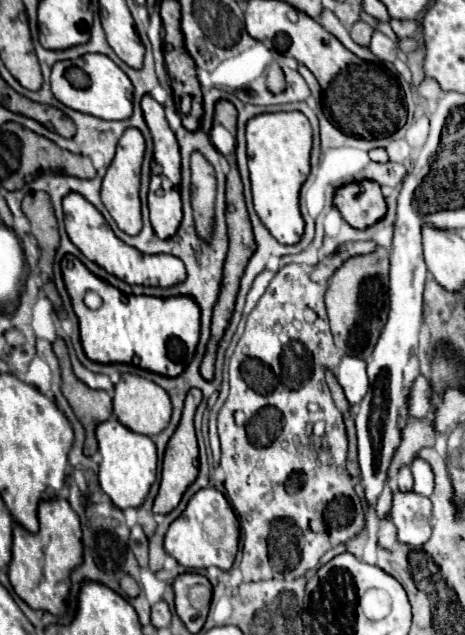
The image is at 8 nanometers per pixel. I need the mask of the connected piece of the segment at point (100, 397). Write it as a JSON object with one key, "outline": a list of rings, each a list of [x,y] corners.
{"outline":[[[58,338],[52,346],[62,370],[62,394],[86,430],[84,454],[92,456],[98,450],[98,440],[94,436],[94,430],[100,422],[112,418],[112,398],[104,390],[88,388],[84,382],[80,382],[74,376],[68,358],[68,348],[62,338]]]}

